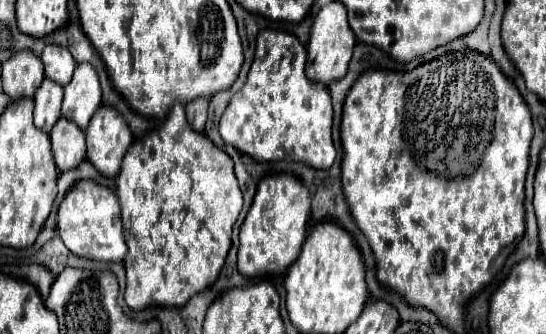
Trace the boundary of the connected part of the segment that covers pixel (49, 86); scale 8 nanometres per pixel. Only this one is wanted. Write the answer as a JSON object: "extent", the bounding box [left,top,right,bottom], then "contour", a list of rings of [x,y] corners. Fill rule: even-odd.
{"extent":[35,78,63,132],"contour":[[[45,78],[41,88],[35,92],[35,126],[43,132],[51,132],[53,124],[61,118],[63,86]]]}

